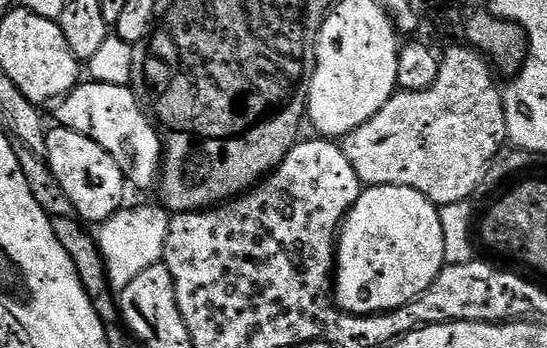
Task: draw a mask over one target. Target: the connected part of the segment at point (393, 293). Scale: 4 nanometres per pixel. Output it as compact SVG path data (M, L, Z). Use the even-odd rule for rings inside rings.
M368 186L341 224L334 295L343 312L374 316L401 308L428 291L446 266L440 209L406 186Z

